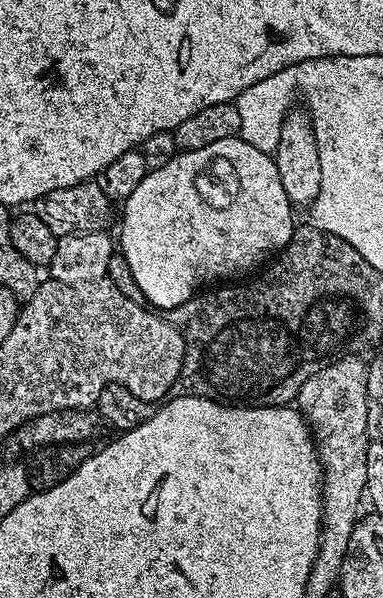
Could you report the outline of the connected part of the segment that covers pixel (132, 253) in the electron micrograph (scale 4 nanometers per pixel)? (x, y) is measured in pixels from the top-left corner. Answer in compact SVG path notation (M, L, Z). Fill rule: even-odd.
M241 137L215 141L212 145L205 145L202 149L192 149L191 151L179 150L177 153L171 154L169 159L159 162L155 167L158 167L155 171L154 168L147 170L144 181L140 181L140 185L136 185L132 197L128 197L121 204L122 232L116 235L116 243L120 248L120 259L126 262L127 268L125 267L125 270L128 272L128 279L131 279L138 286L139 293L137 292L137 294L151 308L157 309L159 312L173 312L175 307L184 305L184 301L194 298L207 285L214 285L219 281L229 280L226 279L229 275L238 275L241 271L248 270L253 263L260 262L265 255L271 254L270 256L273 256L288 245L288 241L295 233L295 208L290 202L288 193L284 193L284 185L280 185L280 173L276 173L273 154L268 151L261 151Z

